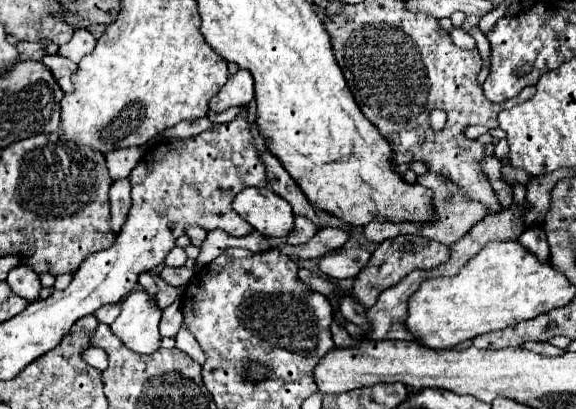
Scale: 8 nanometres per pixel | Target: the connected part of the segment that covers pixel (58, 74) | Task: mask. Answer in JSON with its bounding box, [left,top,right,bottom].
[41,56,77,92]

